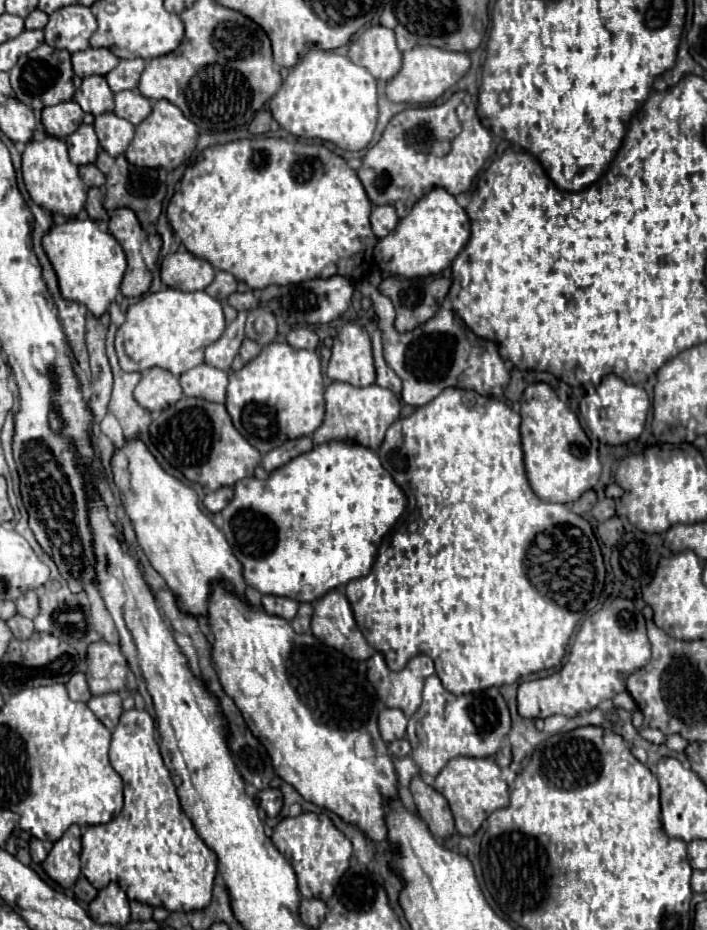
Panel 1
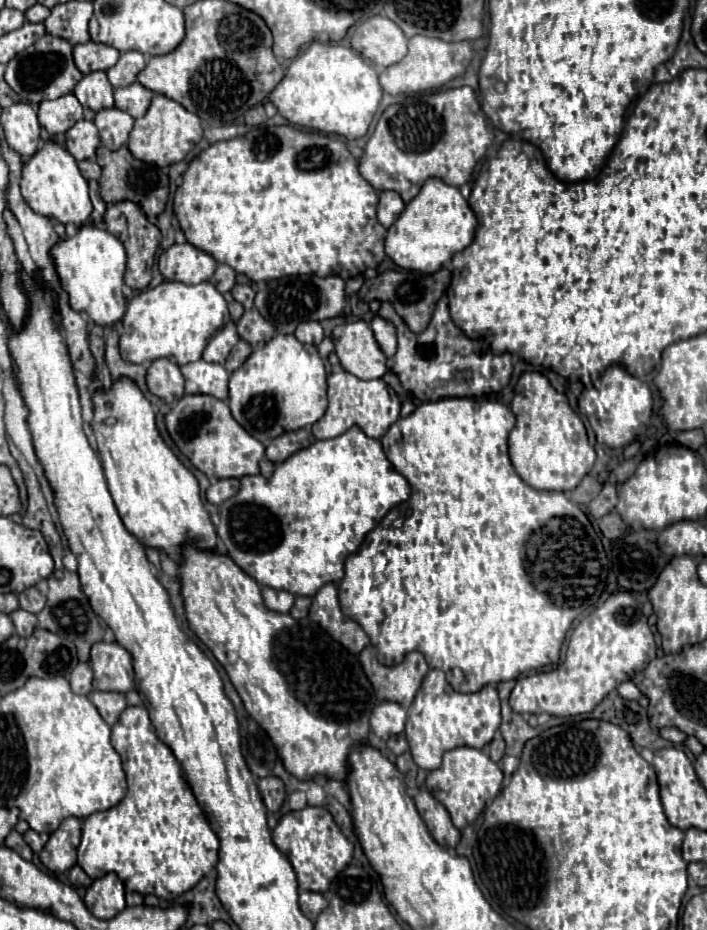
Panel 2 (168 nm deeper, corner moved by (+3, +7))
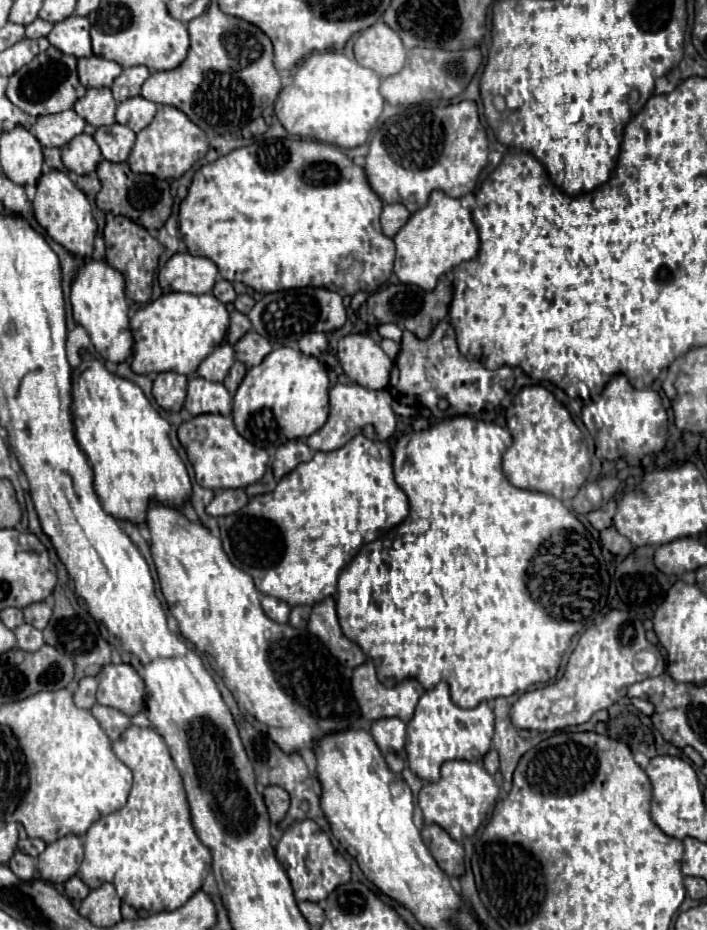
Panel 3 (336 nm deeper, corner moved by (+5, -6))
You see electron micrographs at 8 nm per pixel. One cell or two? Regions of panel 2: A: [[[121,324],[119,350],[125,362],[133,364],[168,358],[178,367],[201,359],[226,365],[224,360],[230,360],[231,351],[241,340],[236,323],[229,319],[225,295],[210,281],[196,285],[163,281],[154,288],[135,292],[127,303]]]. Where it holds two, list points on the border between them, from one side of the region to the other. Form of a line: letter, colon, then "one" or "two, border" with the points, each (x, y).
A: two, border (228, 318), (205, 345), (201, 355), (202, 358)

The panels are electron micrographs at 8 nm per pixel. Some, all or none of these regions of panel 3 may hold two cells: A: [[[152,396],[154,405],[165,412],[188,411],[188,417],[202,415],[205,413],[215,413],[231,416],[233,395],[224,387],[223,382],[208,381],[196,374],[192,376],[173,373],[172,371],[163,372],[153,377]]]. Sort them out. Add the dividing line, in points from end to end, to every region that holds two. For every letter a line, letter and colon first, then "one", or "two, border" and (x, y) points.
A: two, border (188, 376), (182, 406), (183, 410)

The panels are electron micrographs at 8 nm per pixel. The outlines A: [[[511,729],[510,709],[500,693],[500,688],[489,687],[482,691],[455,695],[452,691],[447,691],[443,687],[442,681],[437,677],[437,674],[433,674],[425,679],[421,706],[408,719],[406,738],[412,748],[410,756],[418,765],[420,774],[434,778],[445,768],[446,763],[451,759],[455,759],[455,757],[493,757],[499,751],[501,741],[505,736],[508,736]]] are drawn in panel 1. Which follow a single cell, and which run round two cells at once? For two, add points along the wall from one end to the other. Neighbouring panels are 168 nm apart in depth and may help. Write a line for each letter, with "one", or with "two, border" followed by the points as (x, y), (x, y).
A: one

